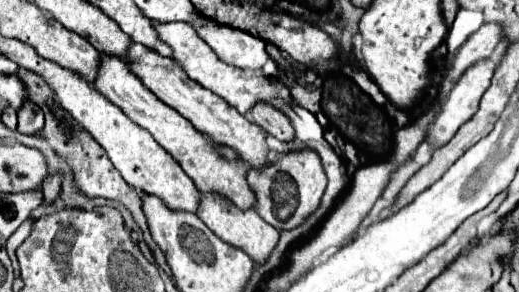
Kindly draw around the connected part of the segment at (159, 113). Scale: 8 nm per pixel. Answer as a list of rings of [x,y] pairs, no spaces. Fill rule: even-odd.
[[[101,55],[93,87],[101,95],[105,95],[109,101],[113,101],[117,107],[121,107],[125,111],[125,115],[131,117],[137,125],[147,129],[155,137],[155,141],[169,155],[173,155],[173,159],[177,159],[177,163],[193,179],[193,183],[197,185],[199,191],[221,193],[221,195],[229,197],[241,209],[255,205],[255,195],[249,189],[247,179],[245,179],[247,167],[243,163],[237,165],[233,161],[223,159],[219,155],[219,151],[211,145],[211,141],[203,133],[197,133],[197,129],[193,129],[193,125],[189,125],[189,121],[185,121],[177,113],[177,109],[169,109],[169,105],[159,101],[159,97],[155,97],[147,87],[143,87],[143,83],[131,73],[131,69],[129,69],[129,65],[125,65],[125,61],[121,61],[119,57]]]

